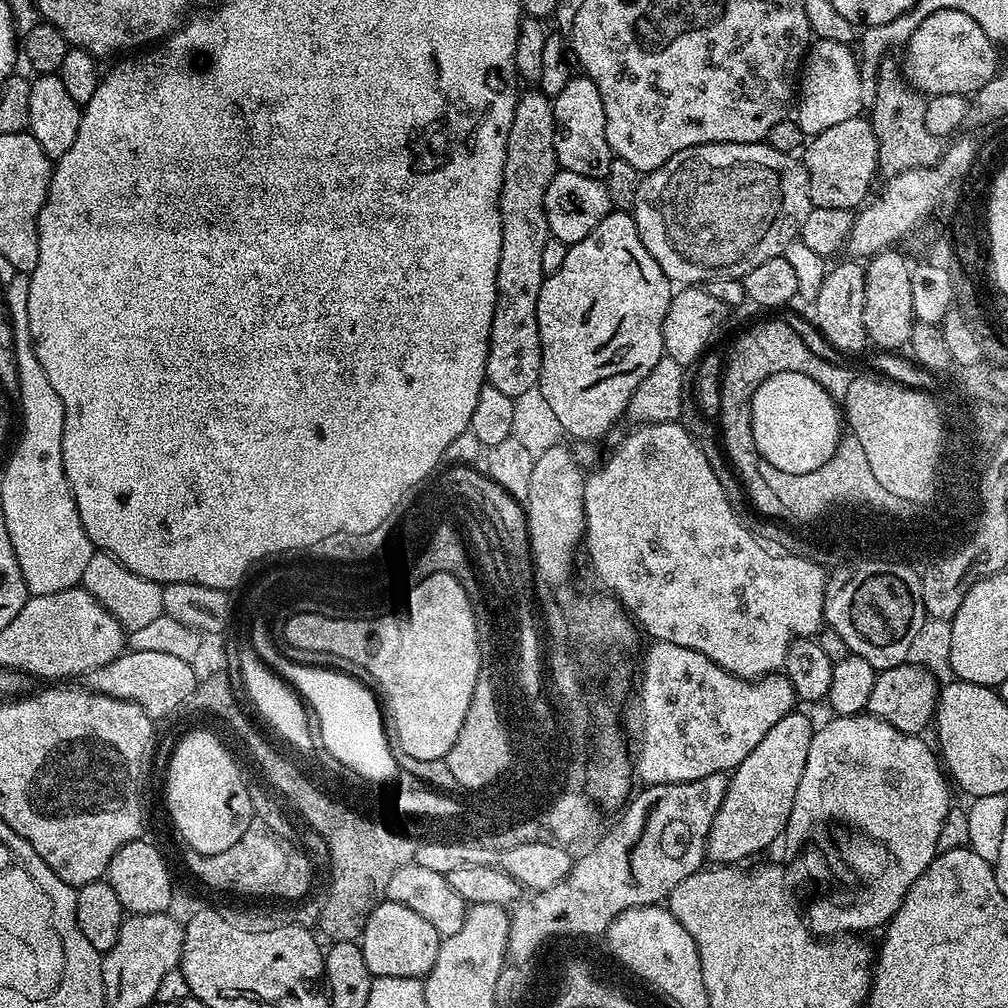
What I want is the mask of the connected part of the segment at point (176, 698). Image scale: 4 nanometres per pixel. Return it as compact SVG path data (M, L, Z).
M149 650L125 651L114 662L87 673L87 680L87 691L132 701L142 706L144 712L153 720L159 720L172 713L184 702L186 704L193 696L197 685L191 663L165 652Z

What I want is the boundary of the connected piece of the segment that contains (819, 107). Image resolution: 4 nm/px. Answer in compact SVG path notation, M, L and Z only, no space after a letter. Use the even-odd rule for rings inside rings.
M816 40L809 47L798 77L798 103L794 108L796 125L805 137L817 136L822 130L830 130L830 126L838 126L838 122L846 122L846 118L861 115L866 84L860 78L857 53L852 50L842 42L825 40Z

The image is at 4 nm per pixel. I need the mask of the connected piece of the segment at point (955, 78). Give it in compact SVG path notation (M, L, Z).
M938 10L914 30L903 49L902 75L921 94L962 94L971 97L1001 71L998 45L970 18L958 10Z

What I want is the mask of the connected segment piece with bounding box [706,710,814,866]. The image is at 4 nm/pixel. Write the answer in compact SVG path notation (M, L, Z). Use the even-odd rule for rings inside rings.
M794 710L786 714L786 718L781 718L766 733L766 738L762 738L746 758L742 758L740 765L728 776L728 789L722 798L722 806L718 806L718 814L714 814L714 822L710 826L706 853L709 861L720 866L736 866L744 862L740 860L766 851L775 840L777 843L783 837L794 806L794 794L798 794L798 782L802 782L802 770L806 770L806 754L810 754L813 731L814 724L800 710Z

